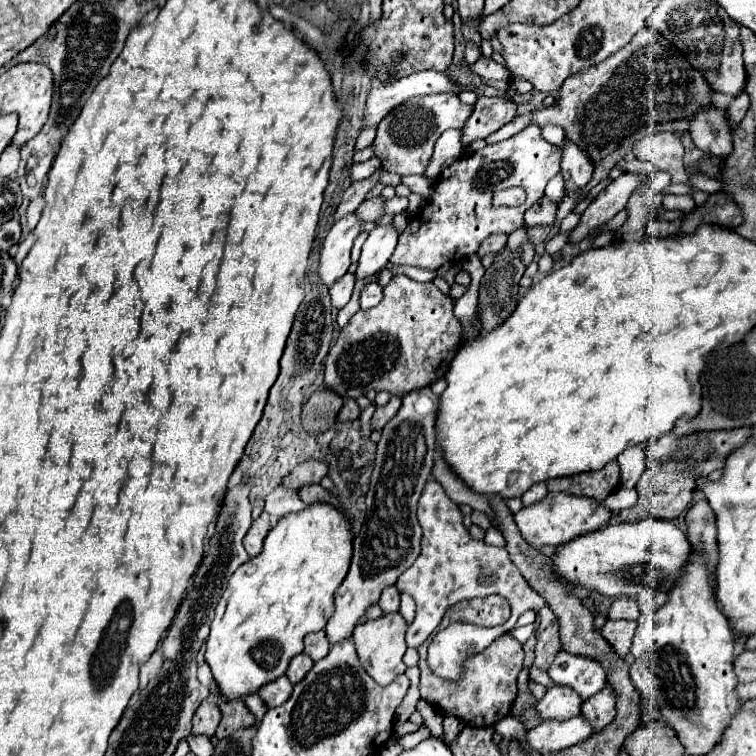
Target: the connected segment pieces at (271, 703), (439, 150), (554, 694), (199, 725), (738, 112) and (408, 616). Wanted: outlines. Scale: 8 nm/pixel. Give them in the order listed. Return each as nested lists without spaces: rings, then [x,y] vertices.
[[[279,677],[277,681],[265,685],[261,691],[259,691],[259,697],[265,701],[267,707],[279,707],[283,705],[289,697],[291,697],[291,681],[287,677]]]
[[[451,129],[445,131],[437,143],[435,143],[435,151],[431,155],[431,161],[427,165],[427,173],[423,173],[429,179],[437,179],[439,173],[451,165],[457,157],[461,157],[461,131],[459,129]]]
[[[553,685],[547,689],[545,697],[537,701],[535,711],[541,721],[567,721],[581,713],[581,697],[577,697],[577,693],[571,693],[569,687]]]
[[[203,701],[199,705],[199,709],[195,711],[195,717],[193,717],[193,735],[205,735],[205,737],[213,737],[215,735],[215,729],[221,721],[221,711],[219,707],[213,707],[209,701]]]
[[[741,93],[741,95],[737,95],[737,97],[731,101],[731,105],[727,107],[729,125],[731,125],[731,127],[739,125],[739,123],[741,123],[741,119],[745,117],[747,109],[749,109],[749,95],[747,95],[747,93]]]
[[[401,593],[401,615],[403,615],[403,619],[407,621],[407,625],[413,621],[413,617],[415,617],[415,601],[413,601],[413,597],[411,595],[407,595],[407,593]]]

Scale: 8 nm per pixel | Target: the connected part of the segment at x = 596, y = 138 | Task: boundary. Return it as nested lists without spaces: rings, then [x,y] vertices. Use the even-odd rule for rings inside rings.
[[[643,27],[625,49],[619,49],[615,55],[611,55],[607,61],[603,61],[603,65],[595,65],[595,67],[567,79],[559,91],[561,97],[559,97],[557,105],[516,116],[507,125],[487,137],[485,141],[487,144],[493,144],[507,140],[529,126],[531,121],[543,123],[543,125],[551,123],[551,125],[563,127],[565,137],[569,141],[577,143],[587,153],[587,157],[593,163],[597,163],[603,157],[611,155],[621,145],[621,141],[625,137],[633,135],[637,129],[655,125],[655,123],[665,123],[665,121],[691,119],[699,109],[713,105],[713,99],[711,99],[713,89],[707,85],[707,81],[705,83],[703,81],[705,81],[703,75],[697,69],[693,69],[691,63],[687,63],[687,59],[675,47],[661,47],[657,33],[653,33],[649,27]]]

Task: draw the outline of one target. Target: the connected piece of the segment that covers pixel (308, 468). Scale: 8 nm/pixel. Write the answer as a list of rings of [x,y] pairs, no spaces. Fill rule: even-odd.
[[[305,461],[303,465],[297,465],[283,481],[281,485],[293,491],[299,491],[305,485],[315,485],[327,475],[327,463],[323,461]]]

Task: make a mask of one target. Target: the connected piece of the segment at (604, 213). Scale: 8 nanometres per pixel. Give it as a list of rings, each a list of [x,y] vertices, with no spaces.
[[[623,173],[607,189],[603,189],[597,195],[597,199],[587,207],[587,211],[583,213],[583,219],[581,219],[579,227],[575,227],[575,231],[571,233],[571,241],[573,243],[581,241],[593,229],[597,229],[599,225],[609,221],[615,213],[625,209],[627,199],[637,189],[637,185],[641,183],[641,177],[643,175],[637,175],[637,173]]]

